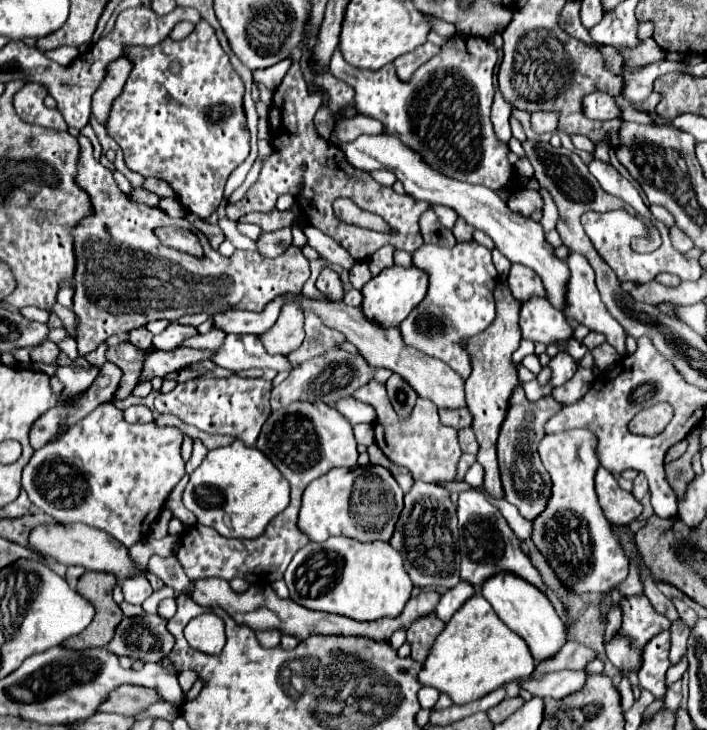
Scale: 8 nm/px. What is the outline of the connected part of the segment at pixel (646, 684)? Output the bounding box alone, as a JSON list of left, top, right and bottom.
[638,631,670,699]

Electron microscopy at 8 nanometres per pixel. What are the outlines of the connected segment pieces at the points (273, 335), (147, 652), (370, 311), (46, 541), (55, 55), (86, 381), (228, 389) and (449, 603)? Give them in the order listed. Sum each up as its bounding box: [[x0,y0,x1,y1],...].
[[260,303,304,355],[108,615,174,661],[362,267,428,327],[28,523,146,577],[46,45,80,63],[56,367,98,399],[154,375,272,445],[436,581,476,621]]

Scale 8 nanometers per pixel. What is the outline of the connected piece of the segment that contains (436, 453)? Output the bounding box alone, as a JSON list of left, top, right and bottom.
[354,381,460,483]

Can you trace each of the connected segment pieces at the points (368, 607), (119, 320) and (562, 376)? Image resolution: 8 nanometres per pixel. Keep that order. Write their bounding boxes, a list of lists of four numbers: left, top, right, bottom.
[[284,537,412,621],[74,135,310,355],[548,351,578,387]]

